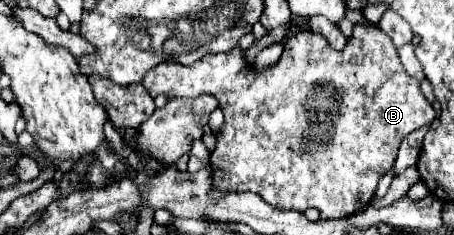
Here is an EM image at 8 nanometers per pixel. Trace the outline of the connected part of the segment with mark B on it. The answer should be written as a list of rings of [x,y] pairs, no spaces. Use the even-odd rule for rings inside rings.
[[[362,21],[354,25],[354,33],[348,39],[346,47],[342,51],[334,51],[328,41],[314,31],[300,31],[292,37],[288,37],[284,41],[284,53],[280,57],[280,61],[272,67],[268,67],[266,71],[256,71],[254,67],[250,67],[244,61],[244,51],[240,47],[236,47],[234,51],[228,51],[226,55],[206,55],[200,61],[196,61],[194,65],[182,65],[182,63],[160,63],[158,67],[154,67],[150,71],[150,75],[146,75],[146,79],[142,81],[142,85],[146,87],[146,91],[156,97],[160,93],[170,95],[170,97],[186,97],[196,98],[203,94],[214,95],[220,101],[220,107],[224,111],[224,123],[220,127],[220,133],[216,135],[216,149],[210,155],[210,169],[212,169],[212,195],[214,199],[222,199],[228,193],[240,193],[240,191],[252,191],[256,195],[260,195],[266,203],[274,205],[274,207],[282,207],[282,209],[294,209],[294,211],[306,211],[308,207],[316,207],[320,211],[320,219],[340,219],[342,215],[352,215],[354,211],[362,211],[362,207],[366,207],[370,203],[370,199],[374,197],[376,185],[380,181],[380,177],[384,173],[388,173],[394,165],[394,159],[398,155],[398,147],[402,143],[402,139],[412,133],[414,129],[420,129],[424,125],[430,125],[436,119],[436,111],[432,107],[432,103],[422,95],[420,91],[420,81],[410,77],[398,57],[398,51],[394,47],[392,41],[388,41],[388,35],[382,33],[382,29],[376,23],[370,21]],[[312,125],[330,125],[332,127],[332,135],[328,137],[328,143],[318,143],[318,147],[314,147],[314,141],[310,141],[310,127]]]

